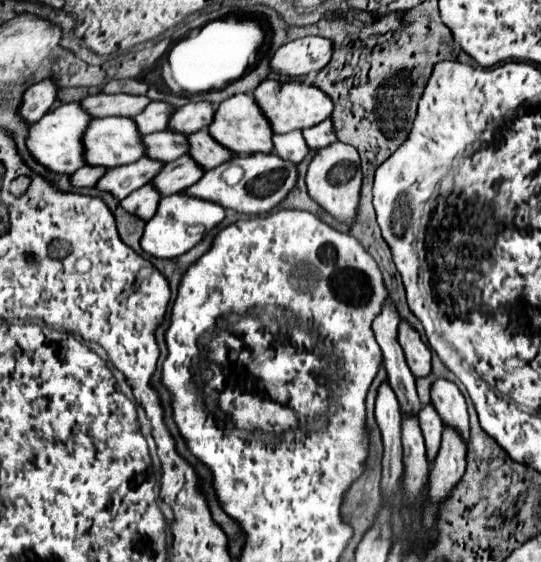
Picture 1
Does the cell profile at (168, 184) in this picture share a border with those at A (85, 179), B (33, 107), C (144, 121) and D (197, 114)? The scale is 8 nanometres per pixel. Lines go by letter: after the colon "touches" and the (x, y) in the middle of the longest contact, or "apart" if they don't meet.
A: apart
B: apart
C: apart
D: apart

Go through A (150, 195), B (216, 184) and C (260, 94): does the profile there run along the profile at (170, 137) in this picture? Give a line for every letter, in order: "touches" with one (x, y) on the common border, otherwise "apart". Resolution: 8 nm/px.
A: apart
B: apart
C: apart

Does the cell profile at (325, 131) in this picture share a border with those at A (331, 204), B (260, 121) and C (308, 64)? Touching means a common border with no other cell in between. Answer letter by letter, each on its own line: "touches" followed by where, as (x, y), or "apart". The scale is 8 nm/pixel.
A: touches (326, 146)
B: apart
C: apart

